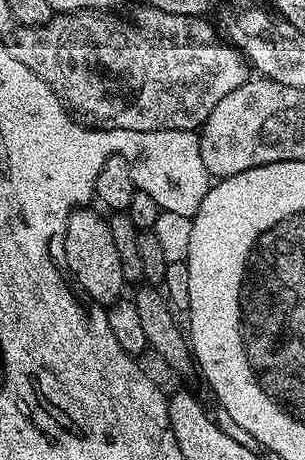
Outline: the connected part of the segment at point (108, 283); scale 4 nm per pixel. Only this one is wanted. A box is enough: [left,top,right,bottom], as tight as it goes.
[64,209,126,305]

